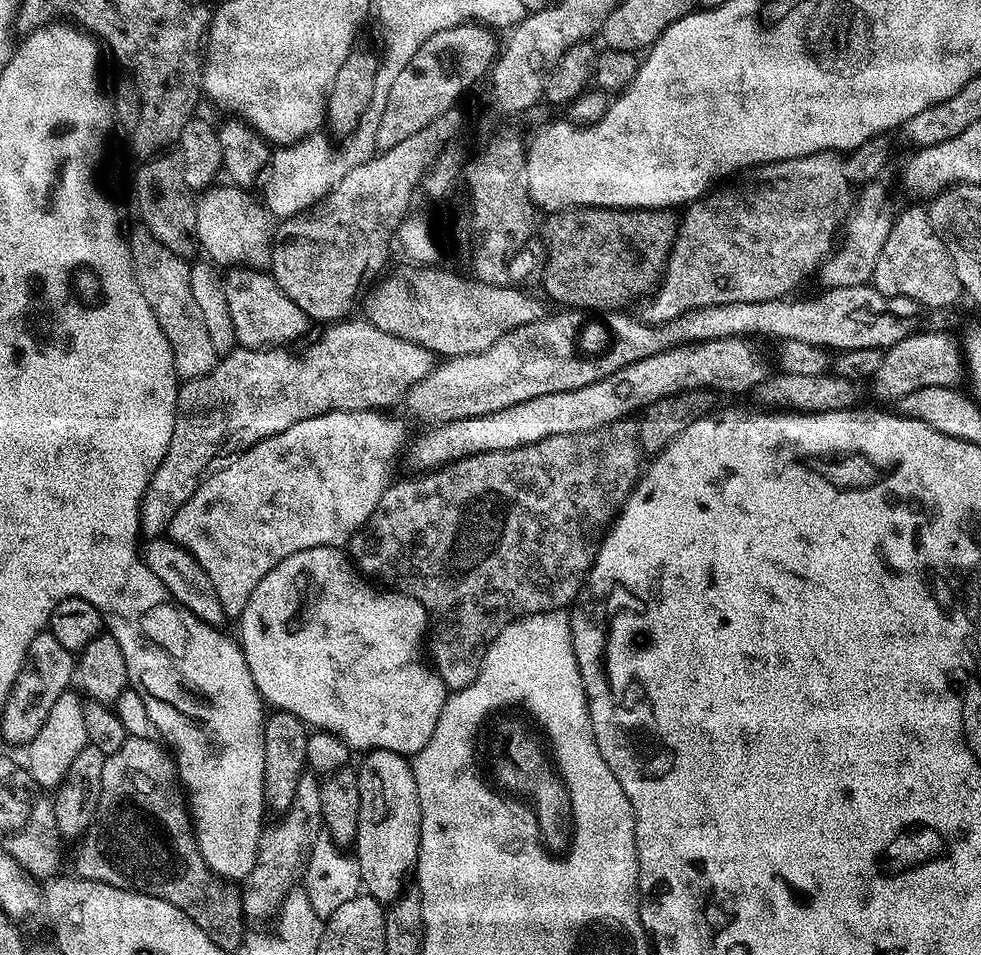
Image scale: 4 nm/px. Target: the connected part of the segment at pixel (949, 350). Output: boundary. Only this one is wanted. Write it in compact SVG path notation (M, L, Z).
M913 331L912 335L902 338L893 348L887 349L881 358L876 375L870 380L872 392L880 400L895 402L922 386L953 387L962 376L962 352L944 332Z

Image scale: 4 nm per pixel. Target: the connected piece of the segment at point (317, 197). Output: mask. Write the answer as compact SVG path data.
M322 134L307 136L297 144L280 146L271 153L270 167L266 172L268 185L264 188L263 203L276 218L296 216L316 207L346 171L346 164L332 160L332 152Z

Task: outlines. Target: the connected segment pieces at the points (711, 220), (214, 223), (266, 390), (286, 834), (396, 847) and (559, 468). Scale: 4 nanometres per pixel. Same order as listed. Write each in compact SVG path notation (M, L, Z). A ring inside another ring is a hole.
M815 152L809 156L762 164L745 171L736 179L721 183L715 190L687 205L685 212L688 213L679 221L664 279L650 300L652 309L647 319L651 323L661 324L695 308L726 302L785 299L795 293L792 291L811 272L813 275L817 271L821 261L832 251L844 219L852 211L854 203L854 188L848 183L839 152Z
M233 184L225 185L209 187L197 199L197 243L203 253L218 266L265 269L272 260L272 228L270 224L268 226L267 211L250 196L252 194L249 191Z
M348 318L325 327L328 329L301 356L284 346L237 346L228 355L219 357L216 365L205 376L185 380L179 385L174 434L158 470L148 483L148 489L144 491L144 501L140 503L139 527L145 537L160 538L167 533L174 514L192 497L194 490L198 490L205 475L211 473L218 462L227 462L254 446L259 440L282 434L282 430L290 430L290 426L306 418L314 418L327 412L386 410L399 398L401 401L414 382L430 374L434 366L433 353L394 334L378 330L368 323L367 319L352 319Z
M315 775L301 776L295 798L279 820L281 821L278 824L269 829L267 827L261 833L254 868L242 882L243 912L245 919L249 921L275 919L285 902L286 894L303 879L314 840L318 830L323 827L320 785Z
M377 748L375 752L363 757L364 765L359 765L358 778L358 834L354 845L354 857L363 869L363 891L371 894L381 902L391 902L400 897L406 887L404 875L411 873L416 867L418 850L420 849L420 799L418 786L412 781L412 765L405 757L396 755L390 750Z
M547 436L533 444L518 446L510 450L490 450L482 454L467 456L443 468L416 474L413 480L400 480L389 483L384 489L382 498L370 514L370 518L352 536L350 556L358 565L365 577L377 576L380 580L389 580L389 585L412 596L428 611L428 631L426 633L426 652L430 657L431 667L444 683L445 689L455 690L470 686L474 678L478 678L478 670L482 666L489 646L496 636L512 621L522 616L532 616L536 612L555 612L564 610L575 601L584 587L588 572L596 561L600 549L600 541L604 539L611 523L616 519L621 507L628 501L628 496L642 475L642 452L632 444L600 444L595 448L591 439L580 436Z

